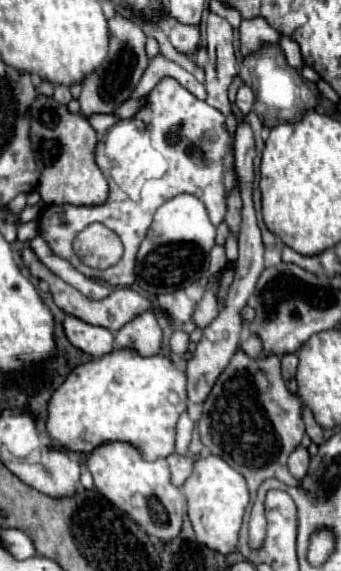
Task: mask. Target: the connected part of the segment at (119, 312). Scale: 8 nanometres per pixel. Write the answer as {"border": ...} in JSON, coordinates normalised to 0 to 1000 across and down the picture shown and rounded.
{"border":[[[97,438],[62,441],[62,448],[67,448],[67,455],[73,455],[73,462],[85,466],[85,473],[91,473],[97,483],[109,483],[114,490],[138,490],[138,494],[144,494],[144,508],[150,508],[150,515],[155,515],[161,532],[167,532],[179,543],[191,543],[196,550],[238,557],[243,564],[261,564],[261,567],[279,567],[279,571],[302,571],[302,574],[320,574],[326,581],[343,581],[355,571],[367,571],[372,564],[384,564],[396,553],[408,553],[408,550],[419,550],[419,546],[455,546],[455,543],[460,543],[437,522],[413,518],[408,511],[396,511],[396,508],[384,508],[384,504],[337,504],[337,508],[331,508],[314,522],[302,522],[302,525],[261,525],[261,522],[249,522],[232,508],[220,508],[214,501],[202,501],[196,494],[185,494],[167,480],[155,480],[155,476],[103,448]]]}

